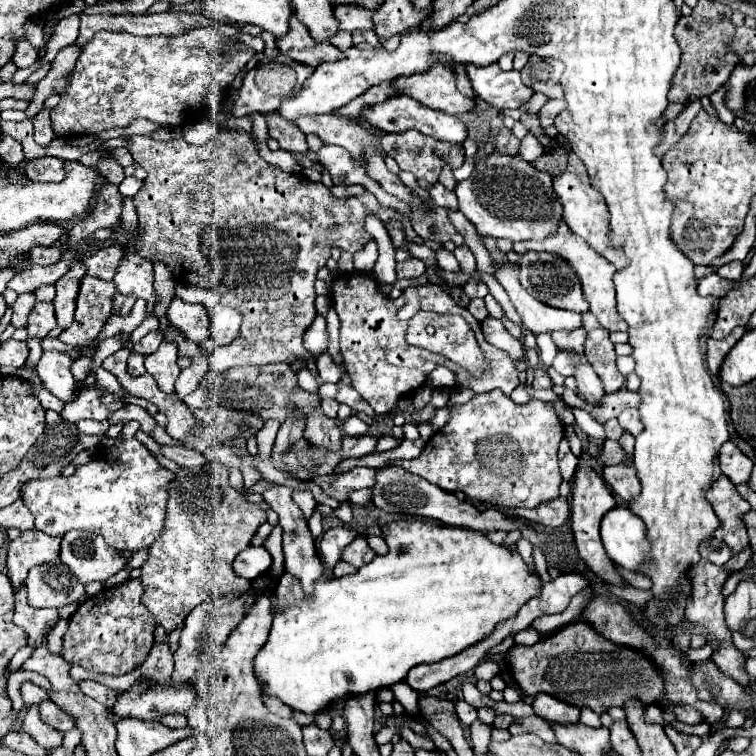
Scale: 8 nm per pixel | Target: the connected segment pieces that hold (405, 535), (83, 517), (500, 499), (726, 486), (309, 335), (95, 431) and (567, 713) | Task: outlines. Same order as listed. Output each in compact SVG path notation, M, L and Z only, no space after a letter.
M399 520L399 522L389 522L383 528L383 538L389 546L389 552L385 556L375 556L373 562L365 564L363 568L359 568L355 574L351 576L343 576L343 578L333 578L333 580L325 580L325 582L317 582L315 584L315 594L313 598L303 598L299 604L289 606L287 610L279 610L277 606L277 598L273 596L273 604L275 604L275 618L273 618L273 626L269 632L269 640L267 644L261 648L261 652L255 656L255 676L261 684L261 690L269 696L277 696L281 698L287 706L301 710L305 714L317 714L323 706L339 702L343 696L349 694L363 694L369 690L377 690L377 688L389 688L395 682L405 680L407 672L413 666L419 664L431 664L431 662L441 662L445 658L451 658L453 654L459 654L461 650L481 642L481 638L485 638L485 634L491 634L497 626L497 622L505 622L513 616L517 616L517 610L529 602L533 596L539 596L541 590L541 580L537 576L537 572L533 570L533 566L525 564L523 558L519 554L513 554L511 550L507 550L505 546L493 544L485 534L475 532L475 530L467 530L467 528L453 528L453 526L443 526L431 520Z
M127 422L121 436L125 442L121 446L105 448L93 456L93 460L85 466L79 466L71 478L55 476L49 480L33 480L23 488L23 502L35 516L35 530L41 530L49 536L63 536L69 530L87 530L101 534L109 546L115 550L137 552L139 548L149 546L157 540L165 524L165 506L167 506L167 488L175 478L173 472L161 468L151 452L135 438L139 422Z
M493 390L473 396L467 404L451 406L449 424L431 436L419 458L393 464L447 492L459 490L489 506L535 508L559 496L557 448L561 438L563 424L551 404L529 400L519 406L501 390Z
M721 476L713 488L707 492L707 500L713 504L713 510L717 518L721 520L719 530L715 532L715 538L729 544L729 548L737 554L745 546L749 546L747 530L741 520L741 514L749 512L749 504L737 494L735 486L729 482L729 478Z
M317 314L315 320L313 320L313 324L309 326L309 330L305 332L305 348L311 354L319 356L321 352L325 352L327 342L329 342L329 334L325 330L325 316Z
M80 420L76 423L78 432L85 435L104 435L108 430L110 424L107 420L97 422L94 420Z
M537 694L531 708L535 710L537 716L557 722L557 724L575 724L579 722L579 708L569 706L549 694Z

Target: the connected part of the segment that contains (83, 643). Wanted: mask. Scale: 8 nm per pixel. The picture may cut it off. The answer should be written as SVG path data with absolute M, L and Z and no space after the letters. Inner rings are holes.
M127 580L113 588L103 588L95 596L79 604L77 612L69 618L69 628L63 636L63 658L99 674L121 676L145 660L153 646L155 618L141 604L141 580Z

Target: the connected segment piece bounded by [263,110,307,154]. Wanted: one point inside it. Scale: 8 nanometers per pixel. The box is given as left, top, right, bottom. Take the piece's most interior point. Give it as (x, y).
(291, 139)

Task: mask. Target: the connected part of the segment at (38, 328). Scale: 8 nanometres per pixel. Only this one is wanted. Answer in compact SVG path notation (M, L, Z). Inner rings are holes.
M37 302L29 314L29 324L27 324L29 338L45 338L49 330L53 330L55 326L57 326L57 320L53 312L53 304Z

